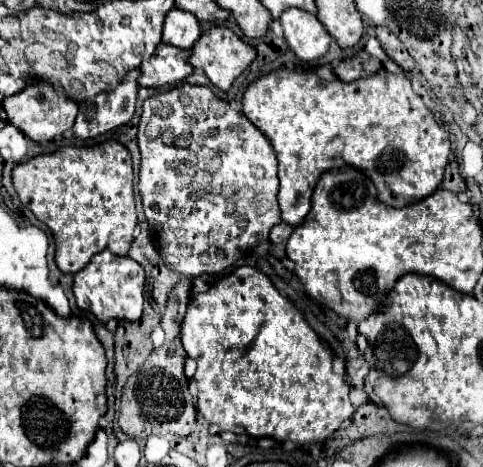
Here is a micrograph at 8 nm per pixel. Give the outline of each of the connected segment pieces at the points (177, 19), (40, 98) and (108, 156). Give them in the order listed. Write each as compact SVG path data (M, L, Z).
M172 8L166 14L162 42L168 42L182 50L190 50L198 40L198 36L200 36L200 24L192 14L178 8Z
M50 84L28 86L20 94L4 98L2 108L8 114L8 122L14 124L20 132L24 132L30 140L34 140L38 144L46 144L46 142L54 140L56 136L64 134L66 130L70 130L72 124L74 124L76 112L78 112L76 102L64 98L64 94L60 90L56 90L54 86L50 86Z
M106 140L90 148L68 146L54 154L36 156L18 164L12 180L20 200L52 230L56 264L64 274L80 272L94 254L106 248L116 256L128 254L138 218L132 156L118 140Z

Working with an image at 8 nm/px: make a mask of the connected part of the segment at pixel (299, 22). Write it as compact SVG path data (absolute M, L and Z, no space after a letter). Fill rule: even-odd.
M290 8L278 20L284 28L284 38L290 50L300 60L316 60L328 52L332 36L314 14L300 8Z

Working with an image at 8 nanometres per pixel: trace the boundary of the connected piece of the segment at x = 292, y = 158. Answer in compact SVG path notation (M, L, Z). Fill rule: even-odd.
M282 68L254 80L246 88L242 104L248 120L260 128L260 132L270 140L272 148L276 150L280 178L278 204L282 220L290 226L298 226L306 218L318 178L332 168L354 166L362 170L374 182L378 198L392 208L402 208L424 200L428 194L436 192L444 178L444 168L448 164L448 154L452 148L450 134L436 124L434 114L412 90L406 74L392 74L382 70L374 76L354 82L328 82L318 78L314 72L292 72Z

